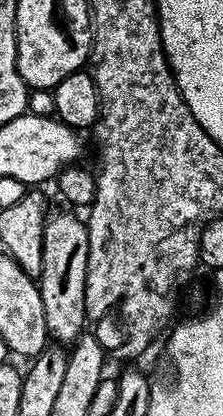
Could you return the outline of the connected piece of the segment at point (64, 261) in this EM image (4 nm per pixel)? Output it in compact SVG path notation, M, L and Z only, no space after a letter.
M72 210L50 214L41 236L41 273L39 290L43 301L49 339L57 345L72 345L86 330L85 282L89 256L89 228L84 218L76 219Z

